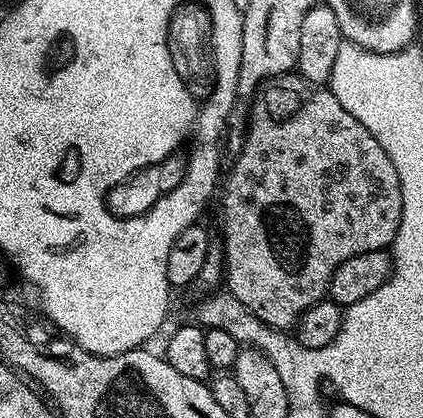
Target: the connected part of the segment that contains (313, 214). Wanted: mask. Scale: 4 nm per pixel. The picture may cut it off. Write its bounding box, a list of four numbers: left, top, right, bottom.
[219,72,403,332]

